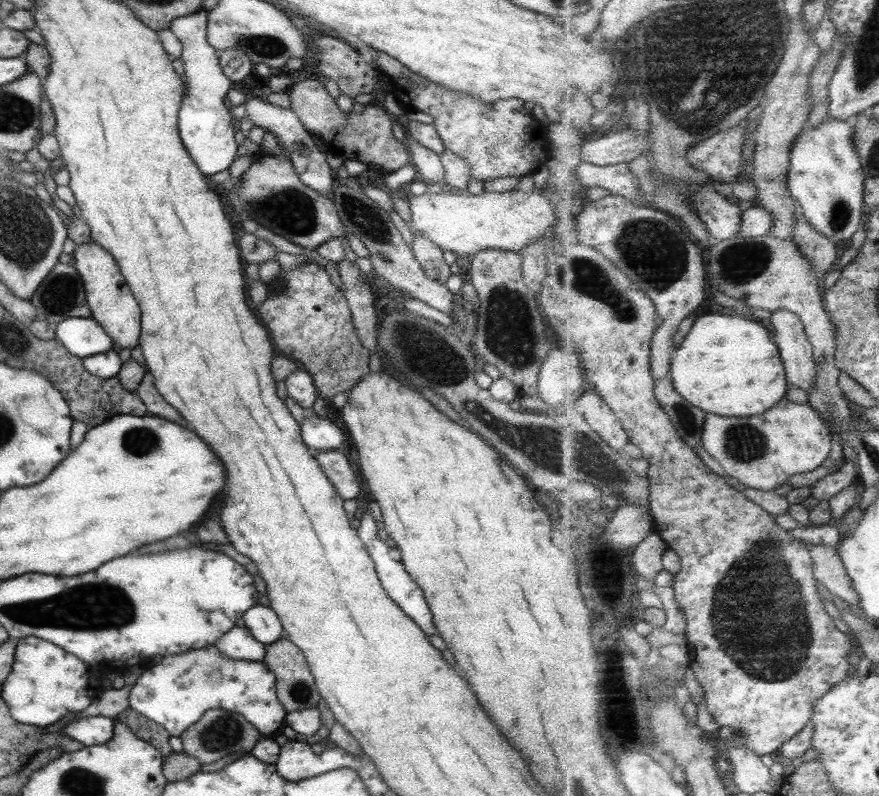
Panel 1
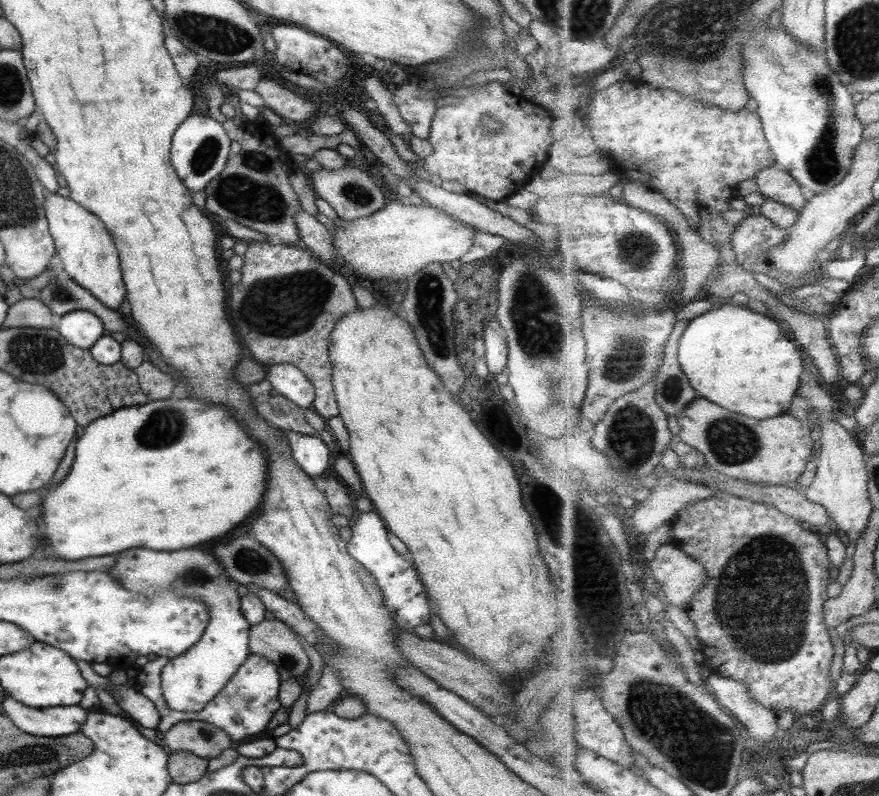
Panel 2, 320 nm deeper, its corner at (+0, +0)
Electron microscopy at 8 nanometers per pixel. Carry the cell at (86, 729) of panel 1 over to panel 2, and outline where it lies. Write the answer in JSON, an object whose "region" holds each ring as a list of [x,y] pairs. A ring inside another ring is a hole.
{"region":[[[5,693],[1,700],[1,712],[21,732],[33,736],[62,737],[76,733],[85,720],[86,710],[73,706],[33,708],[16,702]]]}

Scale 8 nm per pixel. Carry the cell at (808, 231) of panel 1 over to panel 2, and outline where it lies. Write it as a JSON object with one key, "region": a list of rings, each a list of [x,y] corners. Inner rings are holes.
{"region":[[[777,166],[761,170],[757,174],[756,180],[759,185],[759,193],[766,200],[782,202],[786,204],[785,206],[793,207],[797,214],[801,214],[801,210],[808,203],[807,198],[801,192],[802,186],[797,183],[797,180]]]}

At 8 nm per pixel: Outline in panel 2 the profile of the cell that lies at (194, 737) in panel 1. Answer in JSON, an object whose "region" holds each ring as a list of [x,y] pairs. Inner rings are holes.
{"region":[[[179,721],[164,732],[163,740],[172,752],[190,752],[207,760],[217,758],[231,744],[235,746],[224,730],[203,721]]]}

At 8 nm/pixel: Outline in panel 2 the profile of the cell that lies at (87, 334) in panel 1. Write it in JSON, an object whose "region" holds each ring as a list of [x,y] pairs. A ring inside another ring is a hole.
{"region":[[[72,310],[56,319],[55,329],[67,342],[88,349],[103,334],[103,323],[88,310]]]}

